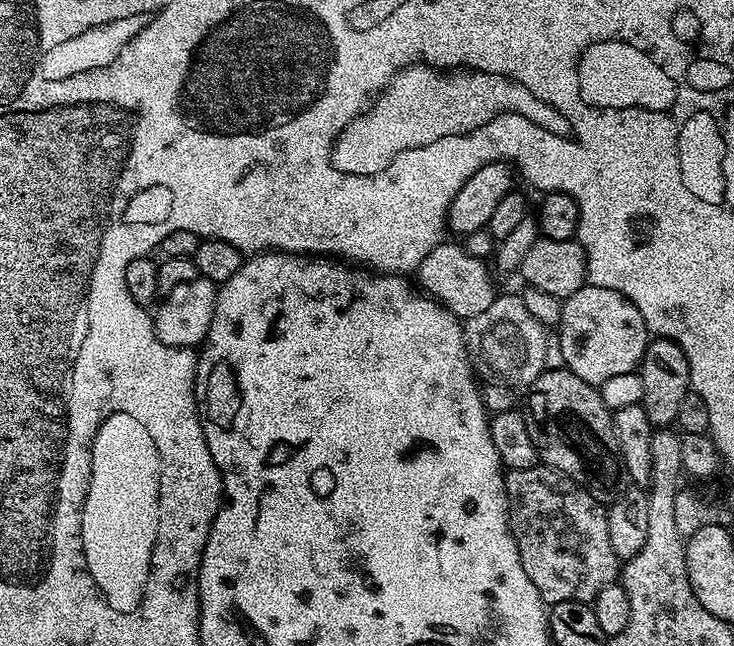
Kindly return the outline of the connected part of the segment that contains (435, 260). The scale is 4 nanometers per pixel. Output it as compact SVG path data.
M442 242L422 258L418 269L420 276L419 287L433 300L444 305L453 316L467 322L474 318L474 314L482 314L490 302L494 302L498 295L498 289L492 285L488 277L489 265L478 258L470 258L466 250L459 243L448 244Z

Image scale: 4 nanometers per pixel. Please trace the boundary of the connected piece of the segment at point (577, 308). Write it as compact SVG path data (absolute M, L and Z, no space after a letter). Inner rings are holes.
M584 283L562 301L560 356L563 367L569 368L587 384L600 385L606 378L637 371L640 359L648 349L650 333L642 314L618 290Z

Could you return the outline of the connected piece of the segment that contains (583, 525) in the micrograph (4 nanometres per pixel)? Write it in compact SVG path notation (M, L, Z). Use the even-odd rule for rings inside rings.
M537 466L526 470L509 471L504 477L504 489L508 495L508 525L512 531L514 542L518 546L518 558L522 558L522 570L526 570L526 578L530 578L530 582L534 582L534 586L538 586L538 594L544 599L545 605L551 606L558 602L570 602L571 600L591 602L596 599L599 592L606 590L606 586L617 583L622 572L622 564L621 561L616 559L614 550L610 546L610 530L606 530L608 513L605 505L598 503L594 498L590 498L590 494L581 484L575 484L571 478L560 472L555 472L553 468Z

